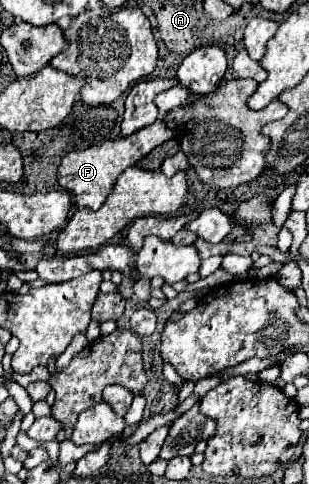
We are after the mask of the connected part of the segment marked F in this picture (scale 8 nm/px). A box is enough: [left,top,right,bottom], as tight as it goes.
[59,120,175,210]

